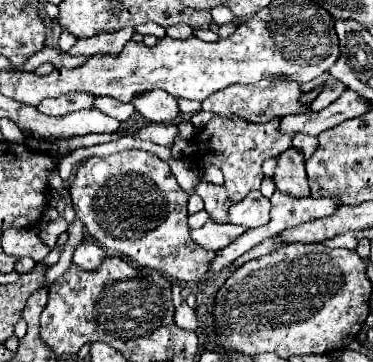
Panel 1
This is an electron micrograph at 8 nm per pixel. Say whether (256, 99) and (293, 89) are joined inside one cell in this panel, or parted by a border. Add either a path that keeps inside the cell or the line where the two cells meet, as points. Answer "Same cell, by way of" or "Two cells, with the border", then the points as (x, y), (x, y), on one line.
Same cell, by way of (274, 93)

